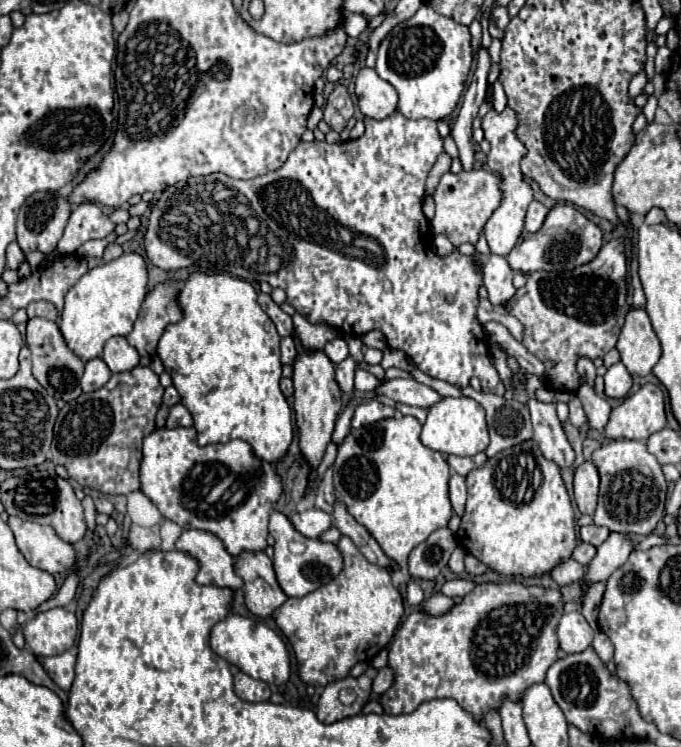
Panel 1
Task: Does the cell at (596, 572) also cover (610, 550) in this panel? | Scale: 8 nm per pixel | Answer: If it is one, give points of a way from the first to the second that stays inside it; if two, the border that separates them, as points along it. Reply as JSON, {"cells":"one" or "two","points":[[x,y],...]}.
{"cells":"one","points":[[597,567]]}

